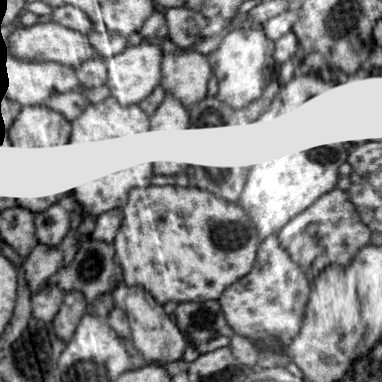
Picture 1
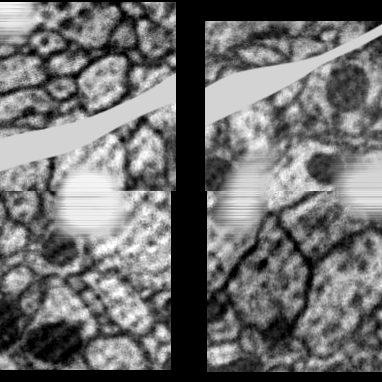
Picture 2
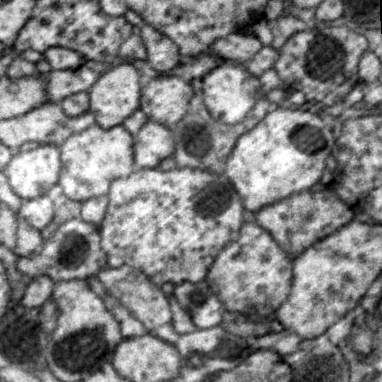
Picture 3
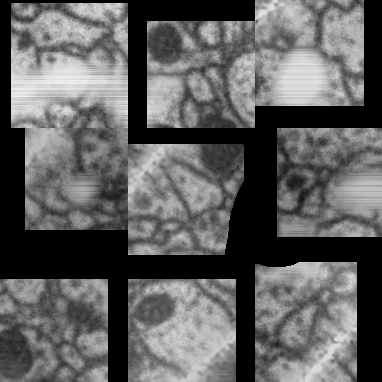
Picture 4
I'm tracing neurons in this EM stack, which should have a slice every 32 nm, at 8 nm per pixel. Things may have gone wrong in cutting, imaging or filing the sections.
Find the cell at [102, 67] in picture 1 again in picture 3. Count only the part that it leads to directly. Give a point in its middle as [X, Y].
[77, 105]

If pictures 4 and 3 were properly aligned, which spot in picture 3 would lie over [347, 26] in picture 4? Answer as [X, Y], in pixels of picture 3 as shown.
[105, 147]

